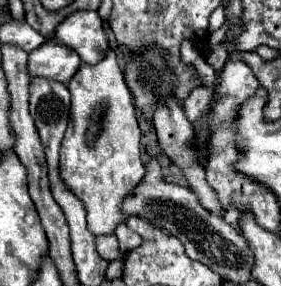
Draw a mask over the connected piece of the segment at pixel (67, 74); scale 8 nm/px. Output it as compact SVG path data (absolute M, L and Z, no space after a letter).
M47 41L29 53L27 71L31 79L39 77L39 79L67 83L79 69L79 65L81 59L75 51L65 49L65 45Z

